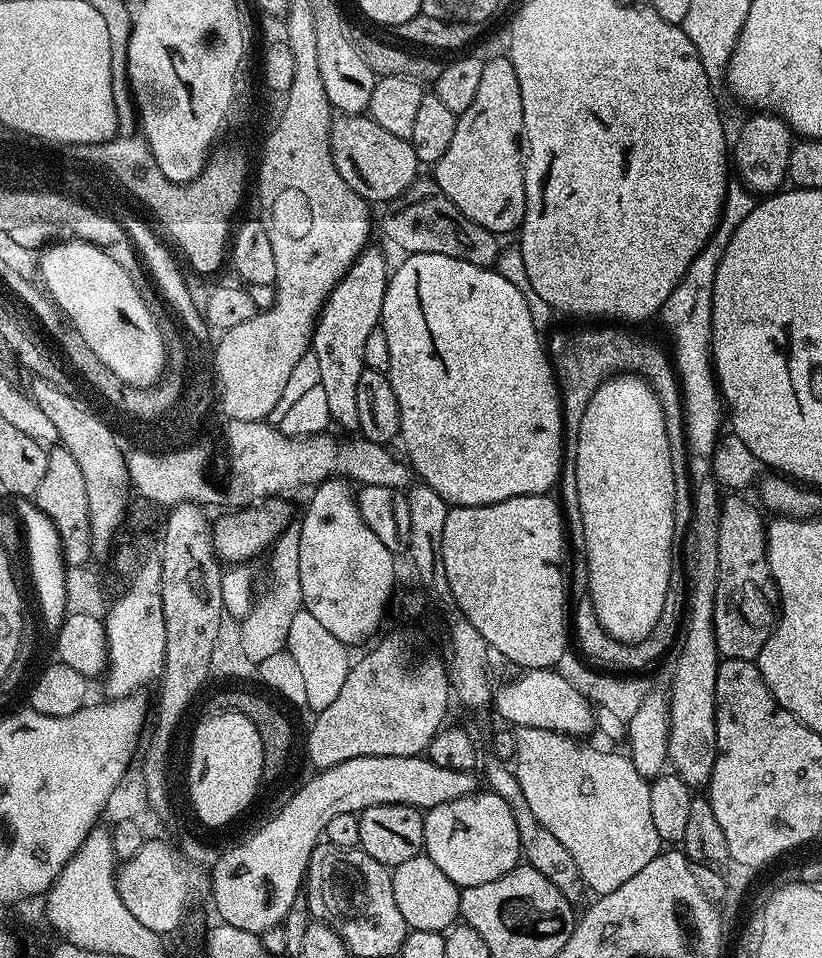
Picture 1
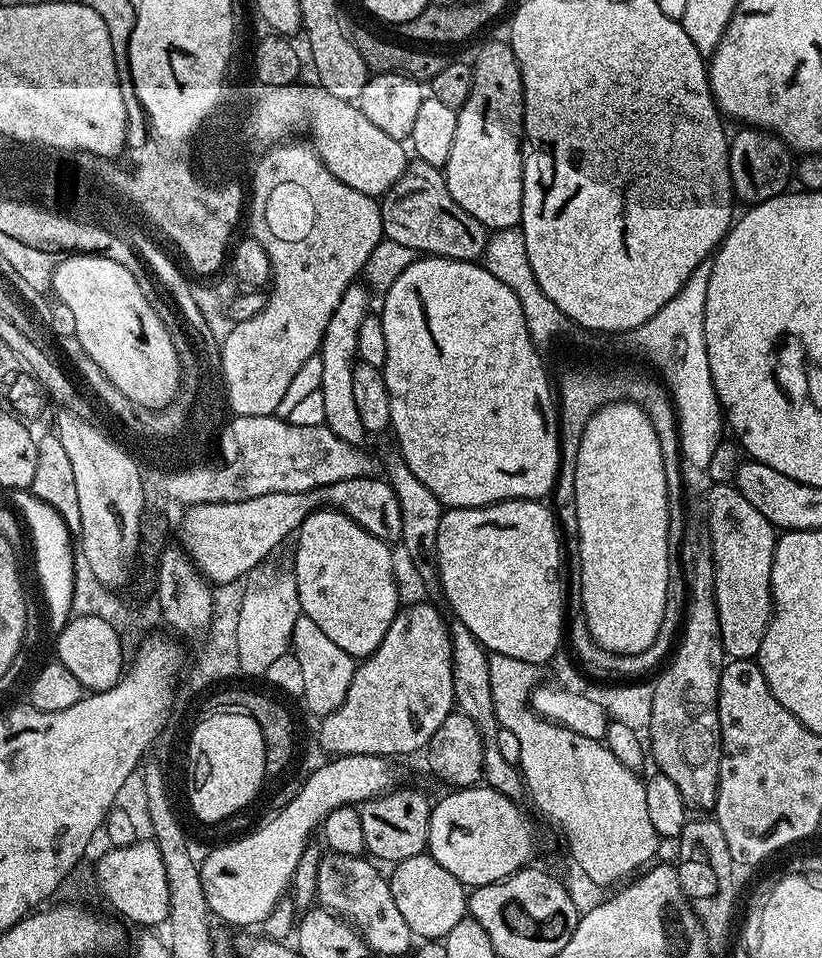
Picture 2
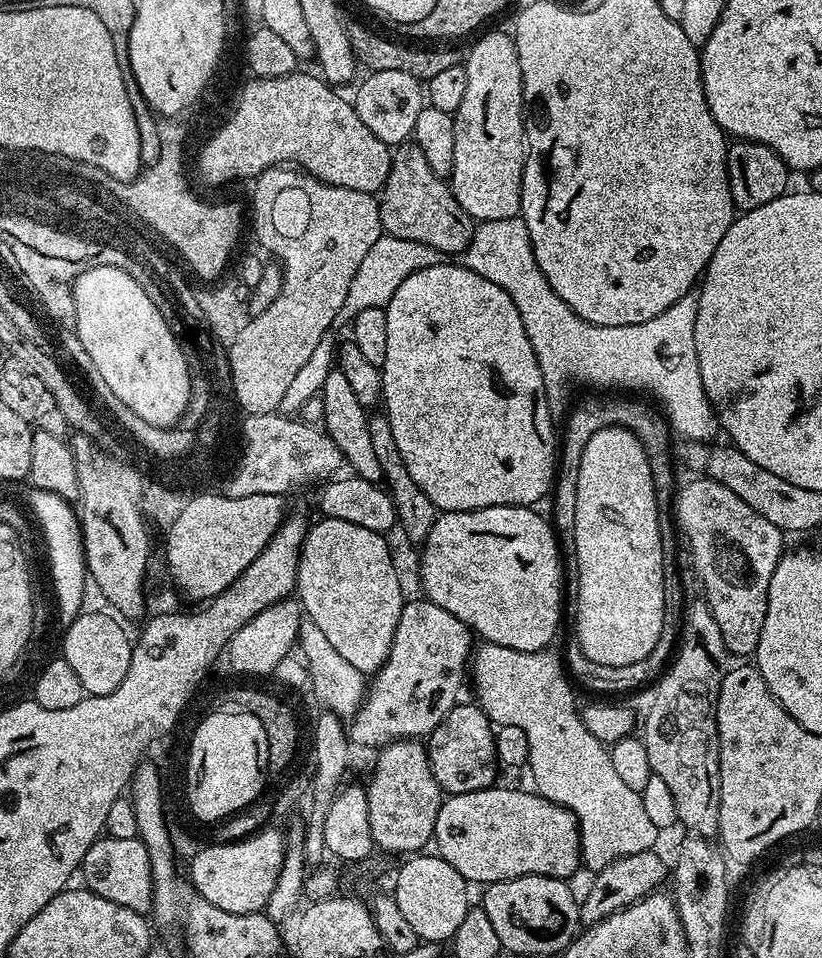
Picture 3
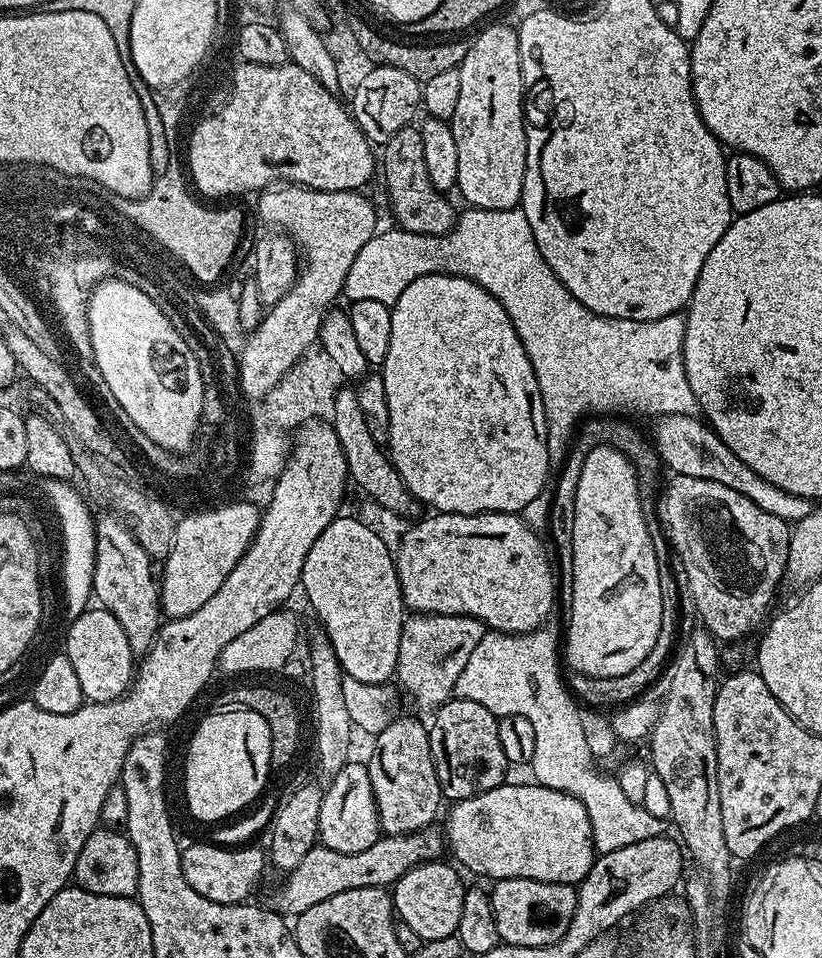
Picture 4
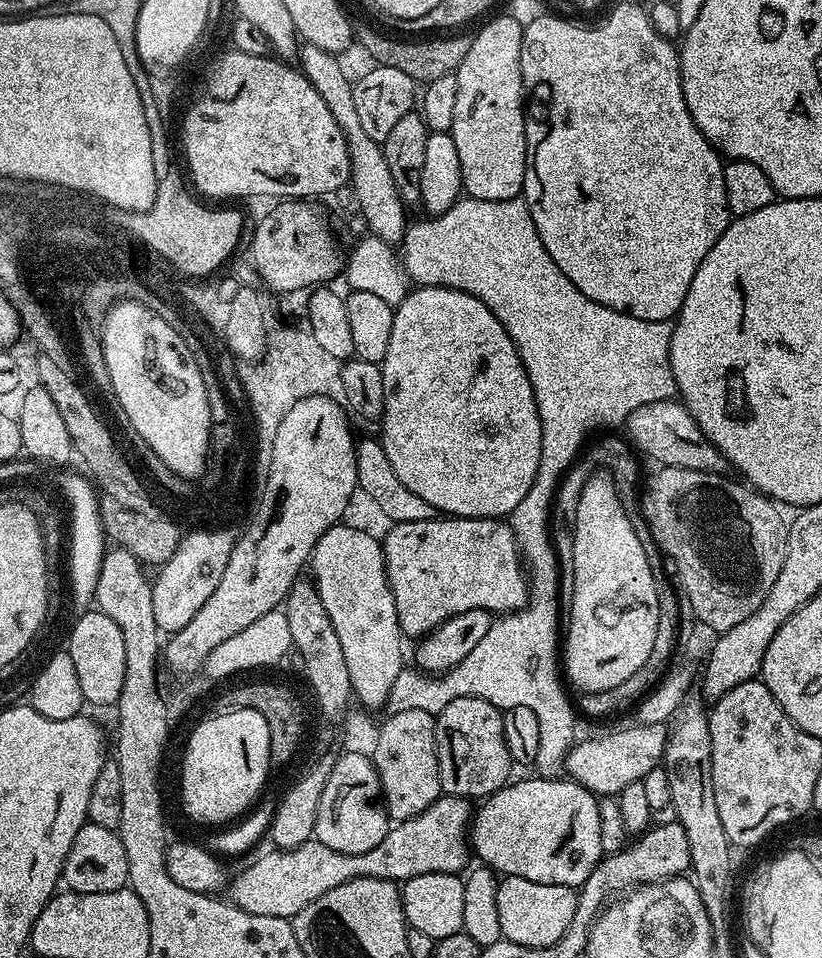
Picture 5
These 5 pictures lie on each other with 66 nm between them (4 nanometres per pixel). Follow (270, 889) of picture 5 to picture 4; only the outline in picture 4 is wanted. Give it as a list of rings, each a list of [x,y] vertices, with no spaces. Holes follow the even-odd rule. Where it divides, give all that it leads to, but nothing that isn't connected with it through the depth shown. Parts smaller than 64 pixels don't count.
[[[439,827],[423,828],[411,832],[409,836],[385,836],[370,846],[370,850],[358,850],[358,854],[342,854],[338,850],[330,850],[323,846],[315,846],[302,858],[291,872],[283,877],[284,885],[276,896],[275,907],[281,913],[295,918],[310,906],[318,906],[318,902],[326,902],[326,898],[334,898],[334,894],[342,894],[342,890],[362,890],[363,888],[388,888],[395,884],[406,870],[428,860],[439,860],[446,852],[446,836]]]

